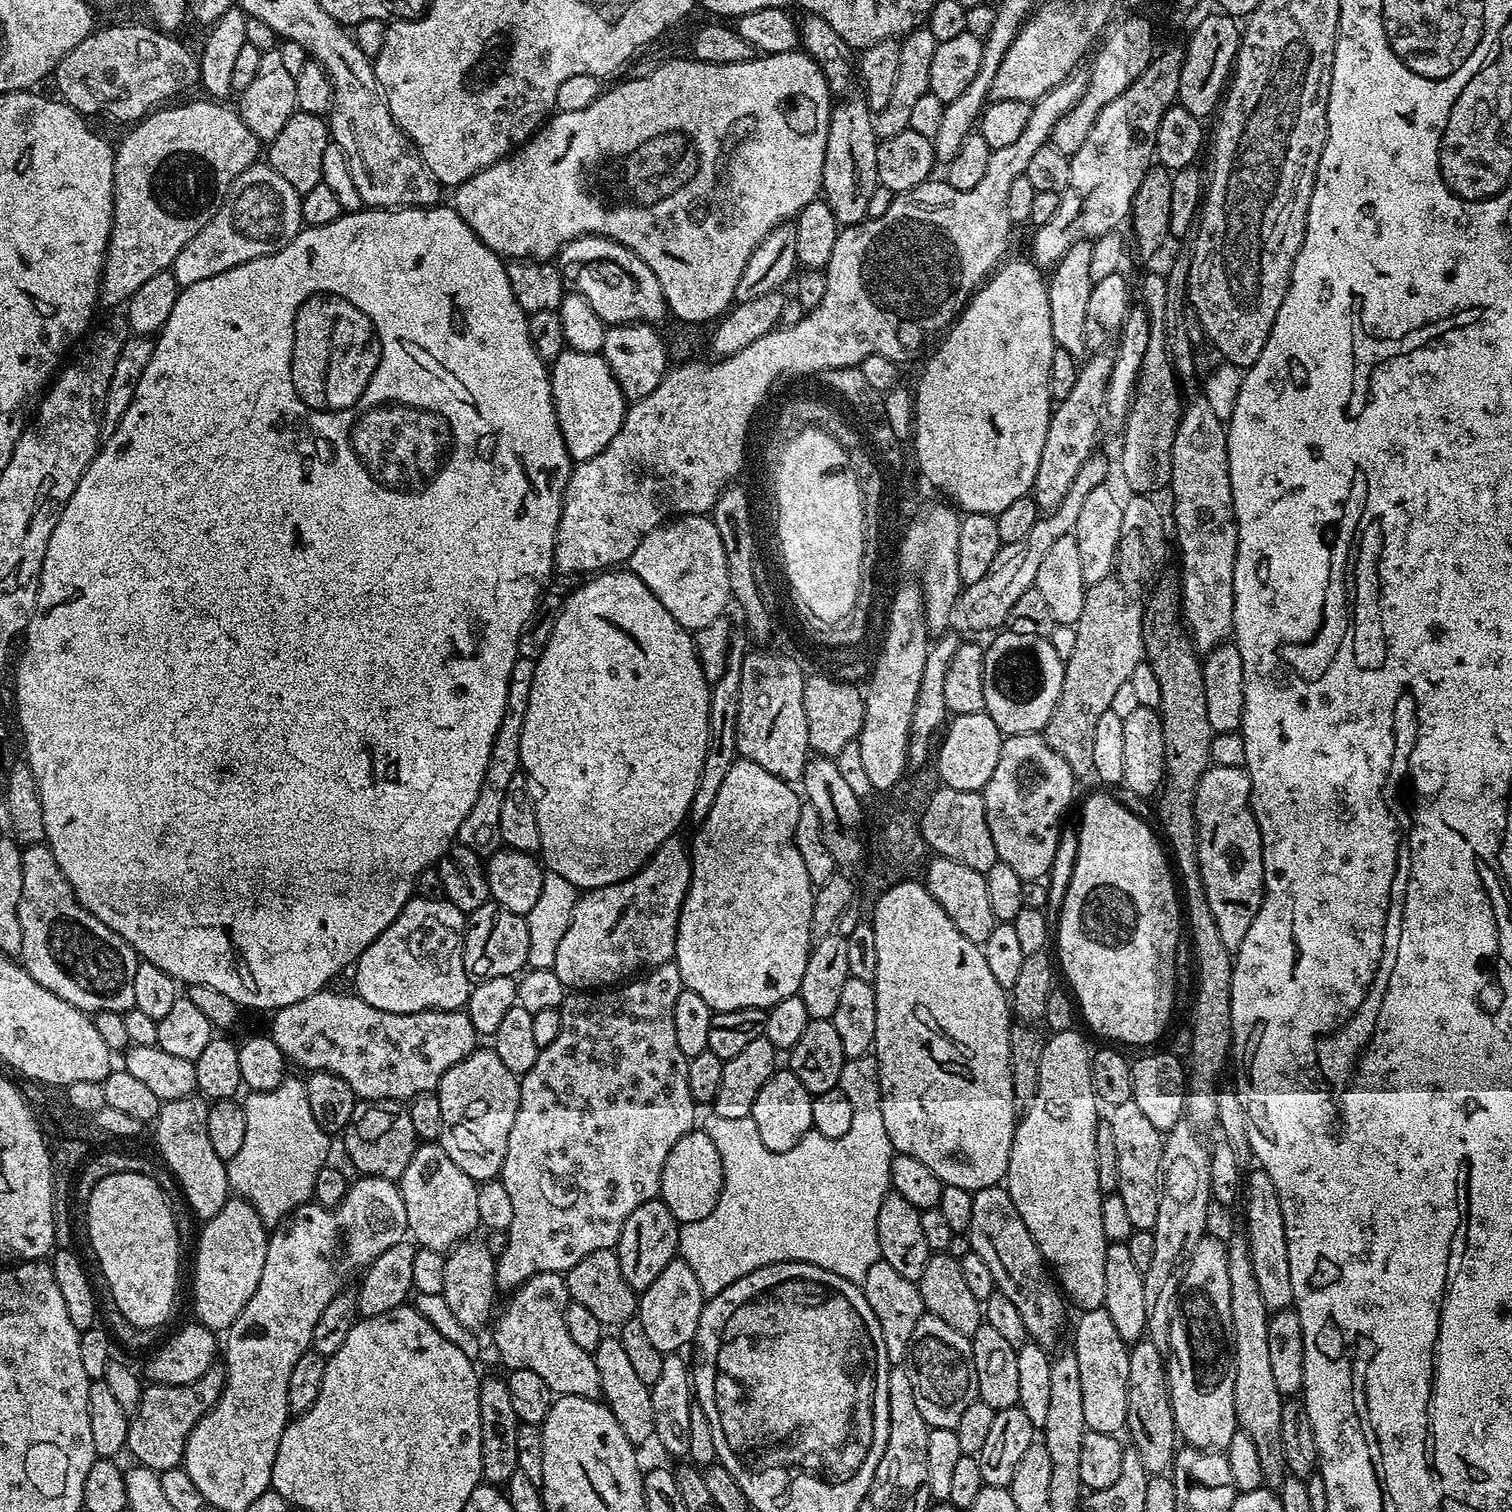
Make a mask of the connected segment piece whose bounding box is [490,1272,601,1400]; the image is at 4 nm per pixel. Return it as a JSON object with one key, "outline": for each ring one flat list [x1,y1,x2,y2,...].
{"outline":[[536,1272,524,1284,520,1285,515,1292,507,1297,508,1305,499,1309,498,1315,491,1321,492,1344,500,1355,500,1360,508,1370,525,1368,534,1370,542,1382,556,1396,577,1396,578,1398,590,1398,600,1400,600,1383,598,1382,598,1366,594,1366,594,1358,591,1352,587,1352,578,1346,570,1338,566,1330,566,1314,568,1299,568,1287,564,1276,559,1272]]}

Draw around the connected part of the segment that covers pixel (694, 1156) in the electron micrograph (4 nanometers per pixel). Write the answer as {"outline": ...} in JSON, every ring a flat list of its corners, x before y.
{"outline":[[693,1130,678,1138,674,1150,670,1150,670,1158,666,1158,666,1166,662,1166,659,1199,664,1201,679,1224,702,1222,702,1218,706,1218,706,1214,718,1206,723,1181,724,1171,718,1146,710,1142,703,1130]]}

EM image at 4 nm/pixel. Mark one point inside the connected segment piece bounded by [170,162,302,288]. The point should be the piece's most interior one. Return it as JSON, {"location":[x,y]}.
{"location":[261,214]}

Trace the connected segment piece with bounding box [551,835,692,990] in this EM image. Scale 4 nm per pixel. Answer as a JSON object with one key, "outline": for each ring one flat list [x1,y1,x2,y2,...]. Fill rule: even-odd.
{"outline":[[679,835,671,836,646,861,644,867,638,869,630,878,610,886,587,889,577,899,574,918,570,918,570,926,558,946,558,958,554,958,554,966,551,969,564,983,565,989,604,990,609,986,619,985,645,970,673,963,678,938,678,918,692,877,690,848,680,839]]}

